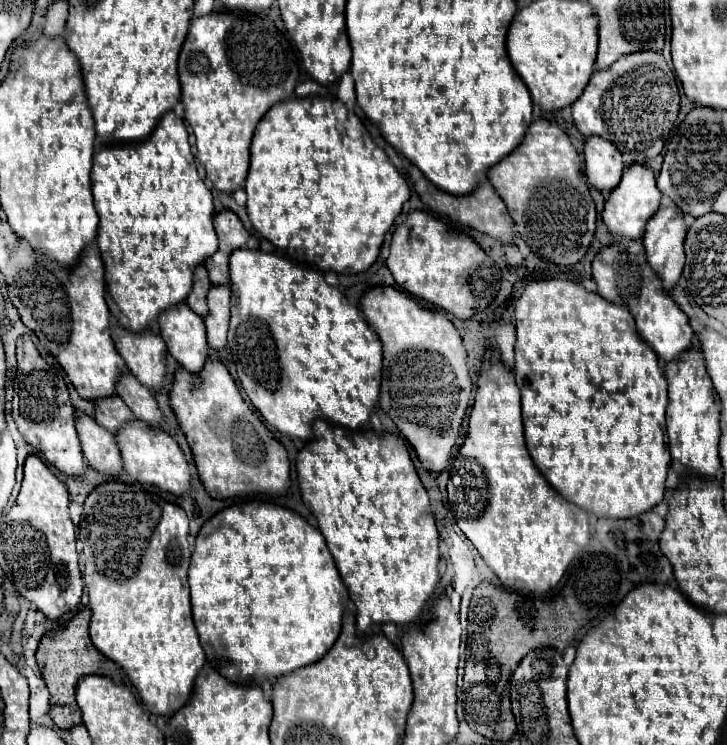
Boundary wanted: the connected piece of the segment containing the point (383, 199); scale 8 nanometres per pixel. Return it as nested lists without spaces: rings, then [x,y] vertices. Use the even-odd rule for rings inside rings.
[[[309,95],[309,97],[293,97],[289,101],[275,103],[257,123],[253,141],[251,141],[251,163],[249,163],[249,175],[245,181],[244,190],[247,191],[247,211],[253,227],[269,239],[281,253],[293,261],[303,263],[305,267],[315,267],[319,271],[333,269],[335,273],[361,273],[369,269],[369,265],[377,259],[379,249],[383,245],[383,237],[393,225],[395,217],[401,213],[403,201],[409,199],[409,187],[405,179],[399,175],[399,171],[393,167],[393,163],[387,159],[387,153],[371,139],[371,135],[363,121],[353,112],[347,109],[337,97],[321,97],[321,95]]]

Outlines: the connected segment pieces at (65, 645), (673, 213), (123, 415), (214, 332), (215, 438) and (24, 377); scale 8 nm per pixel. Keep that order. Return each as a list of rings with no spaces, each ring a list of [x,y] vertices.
[[[87,607],[79,609],[79,613],[73,619],[69,619],[67,623],[45,633],[41,637],[37,653],[35,653],[37,665],[41,669],[47,689],[51,693],[51,699],[49,699],[51,719],[55,721],[55,725],[59,729],[71,729],[73,725],[81,723],[81,709],[75,701],[75,685],[83,675],[105,675],[115,681],[121,681],[121,677],[123,677],[123,669],[119,665],[115,665],[111,659],[107,659],[105,655],[101,655],[97,651],[97,647],[91,643],[89,619],[91,619],[91,611]]]
[[[671,203],[669,207],[661,207],[651,217],[643,235],[647,261],[663,279],[667,291],[677,283],[685,265],[685,233],[687,227],[683,221],[683,211]]]
[[[117,395],[95,399],[93,405],[95,405],[95,421],[99,425],[103,425],[105,429],[109,429],[111,433],[115,433],[127,421],[135,419],[135,415],[131,413],[131,409]]]
[[[213,285],[207,293],[209,313],[205,315],[205,327],[207,327],[207,341],[215,349],[223,349],[227,345],[229,299],[231,291],[227,285]]]
[[[207,357],[199,373],[189,373],[187,369],[179,367],[173,375],[173,385],[169,389],[169,403],[193,451],[199,479],[211,497],[231,499],[231,497],[261,495],[261,493],[281,495],[289,489],[289,457],[283,443],[275,439],[275,435],[267,429],[267,425],[243,401],[233,377],[229,375],[227,367],[219,359]]]
[[[29,335],[17,339],[17,375],[13,383],[13,409],[11,415],[39,457],[45,457],[65,475],[83,475],[87,463],[81,453],[79,437],[75,431],[75,409],[69,401],[69,391],[63,377],[39,355]]]

